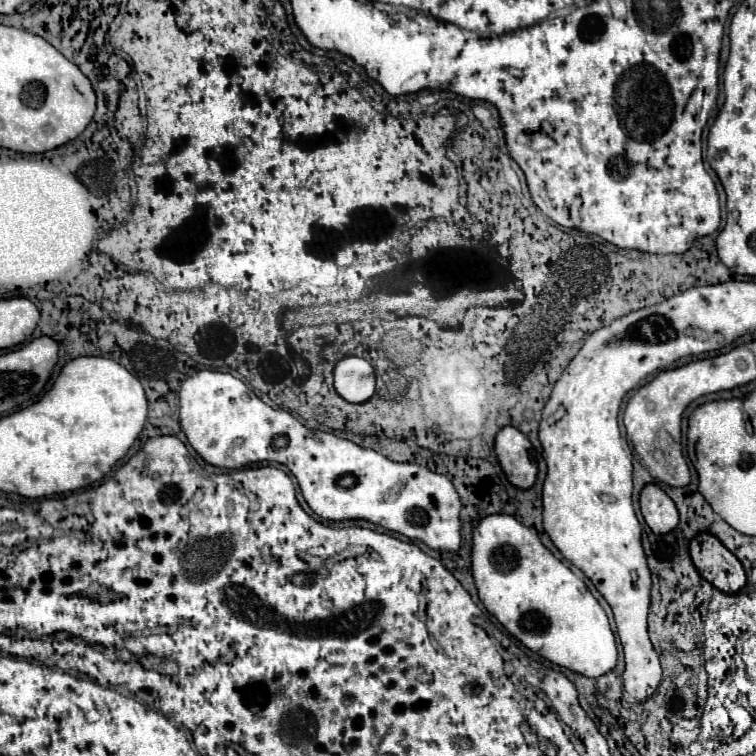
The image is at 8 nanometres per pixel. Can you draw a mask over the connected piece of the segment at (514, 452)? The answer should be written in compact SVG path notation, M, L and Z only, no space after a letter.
M507 425L497 433L495 453L507 479L519 489L529 489L537 477L537 465L529 459L529 447L531 441L527 435L513 425Z

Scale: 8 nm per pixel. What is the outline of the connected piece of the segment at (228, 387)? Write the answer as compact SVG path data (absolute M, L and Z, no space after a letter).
M203 369L187 377L179 393L179 421L191 447L215 467L239 469L257 461L277 461L287 465L289 471L297 477L309 507L327 521L367 519L375 525L381 525L383 529L423 541L431 549L457 551L461 547L461 497L445 475L433 473L417 463L391 461L373 449L359 447L357 443L335 437L333 433L307 429L291 413L265 405L241 379L229 373Z

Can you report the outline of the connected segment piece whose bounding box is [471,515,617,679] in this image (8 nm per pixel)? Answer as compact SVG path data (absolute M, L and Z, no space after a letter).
M489 515L473 533L473 579L479 591L479 599L485 609L527 649L539 653L551 663L567 667L585 677L601 677L617 665L615 637L609 627L609 619L593 597L581 577L577 577L567 565L563 565L539 539L539 535L527 529L511 515Z

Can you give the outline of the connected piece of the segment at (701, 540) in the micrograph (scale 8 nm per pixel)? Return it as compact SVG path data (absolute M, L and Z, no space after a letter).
M699 533L689 545L691 559L713 587L723 593L739 593L747 581L741 561L711 533Z

